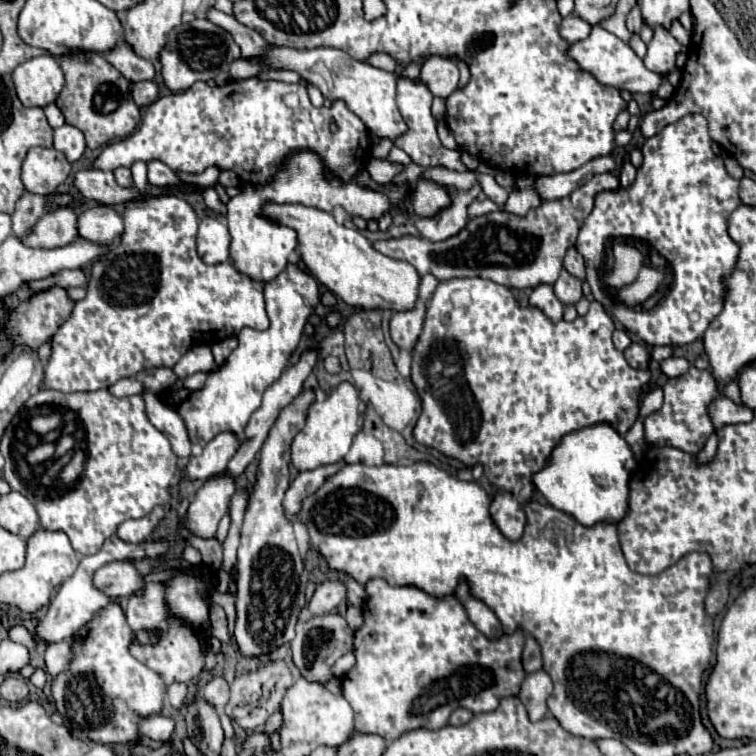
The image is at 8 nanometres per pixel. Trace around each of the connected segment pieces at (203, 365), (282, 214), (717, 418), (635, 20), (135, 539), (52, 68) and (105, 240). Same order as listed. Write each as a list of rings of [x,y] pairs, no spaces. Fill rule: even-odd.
[[[196,345],[196,347],[188,349],[188,353],[174,365],[174,373],[180,379],[186,379],[200,371],[210,373],[214,369],[216,369],[216,365],[214,365],[214,357],[212,357],[212,351],[208,345]]]
[[[268,203],[264,207],[264,215],[296,229],[298,253],[302,255],[302,261],[306,263],[308,271],[350,307],[358,307],[366,311],[388,309],[392,313],[410,311],[416,307],[418,289],[420,289],[418,271],[406,261],[396,261],[378,253],[370,245],[370,241],[364,235],[360,235],[356,229],[336,225],[330,213],[306,205]]]
[[[722,395],[714,407],[710,407],[710,415],[714,415],[714,427],[724,427],[730,423],[748,423],[754,419],[754,411],[746,405],[736,405],[728,397]]]
[[[634,7],[628,15],[628,31],[632,35],[640,35],[640,29],[642,29],[642,17],[640,17],[640,9]]]
[[[154,507],[148,515],[140,517],[140,519],[128,519],[128,521],[124,521],[118,527],[116,535],[122,541],[126,541],[126,543],[140,543],[142,539],[146,539],[152,533],[152,529],[160,523],[162,517],[164,517],[164,509],[162,507]]]
[[[52,55],[28,59],[14,69],[12,79],[24,107],[46,107],[58,99],[64,87],[64,73]]]
[[[96,205],[78,215],[78,233],[96,245],[110,247],[122,237],[124,221],[110,205]]]

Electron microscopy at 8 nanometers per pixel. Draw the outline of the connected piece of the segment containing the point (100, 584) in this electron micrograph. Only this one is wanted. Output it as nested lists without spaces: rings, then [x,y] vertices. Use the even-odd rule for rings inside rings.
[[[114,561],[94,573],[94,587],[112,599],[118,599],[140,591],[144,587],[144,579],[130,563]]]

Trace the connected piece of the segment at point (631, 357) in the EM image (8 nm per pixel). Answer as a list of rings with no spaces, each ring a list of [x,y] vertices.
[[[632,343],[626,351],[626,361],[630,363],[630,367],[634,369],[648,369],[648,363],[650,363],[650,353],[646,349],[644,343]]]

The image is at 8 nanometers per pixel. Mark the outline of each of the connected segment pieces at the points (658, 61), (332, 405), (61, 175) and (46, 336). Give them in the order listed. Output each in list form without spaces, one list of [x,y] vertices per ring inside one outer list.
[[[654,31],[654,39],[648,45],[648,53],[644,57],[644,65],[654,73],[668,73],[676,69],[676,55],[686,51],[670,31]]]
[[[340,383],[324,401],[314,401],[308,407],[306,425],[292,441],[292,463],[298,471],[308,471],[342,459],[360,431],[360,393],[352,383]]]
[[[34,147],[22,163],[22,183],[28,193],[50,195],[72,173],[72,165],[52,147]]]
[[[54,285],[50,289],[34,293],[30,299],[22,301],[10,313],[10,317],[4,325],[4,333],[10,337],[12,345],[26,345],[36,351],[40,345],[48,343],[54,337],[54,333],[60,329],[60,325],[70,317],[72,309],[74,309],[74,301],[68,297],[68,291]]]

